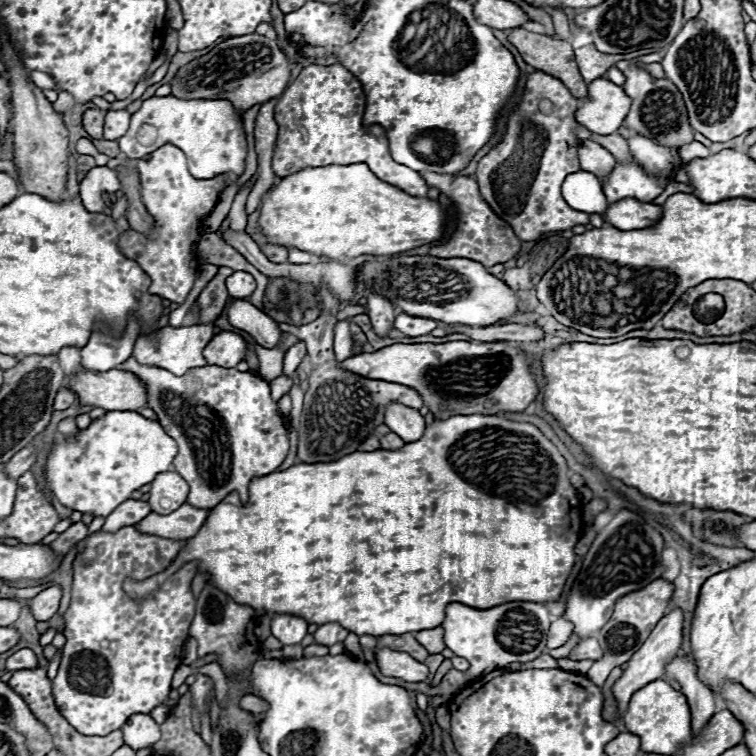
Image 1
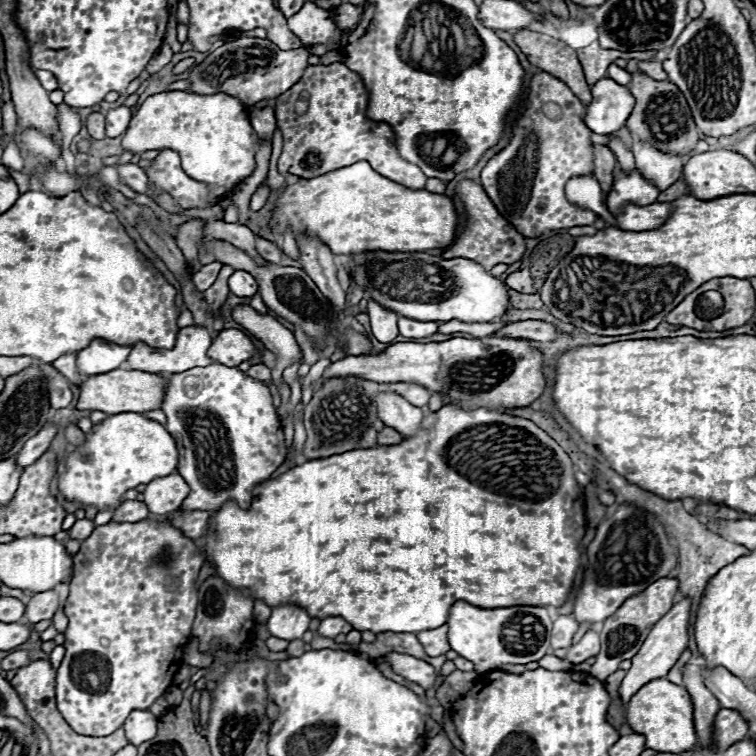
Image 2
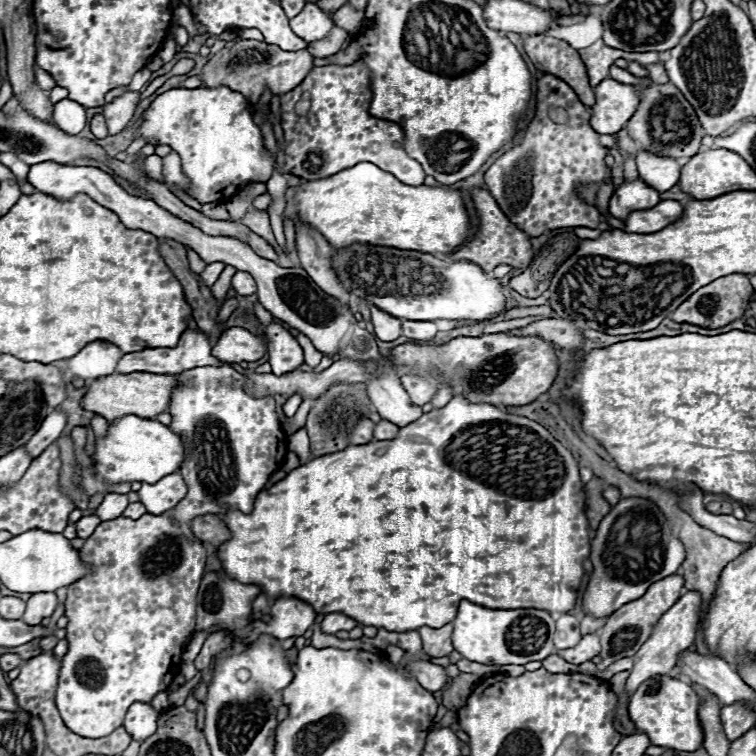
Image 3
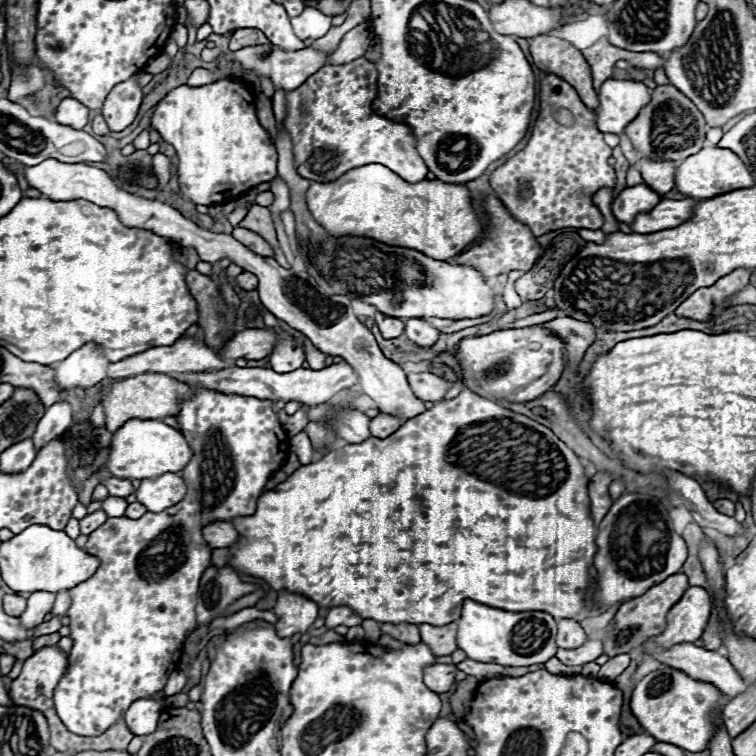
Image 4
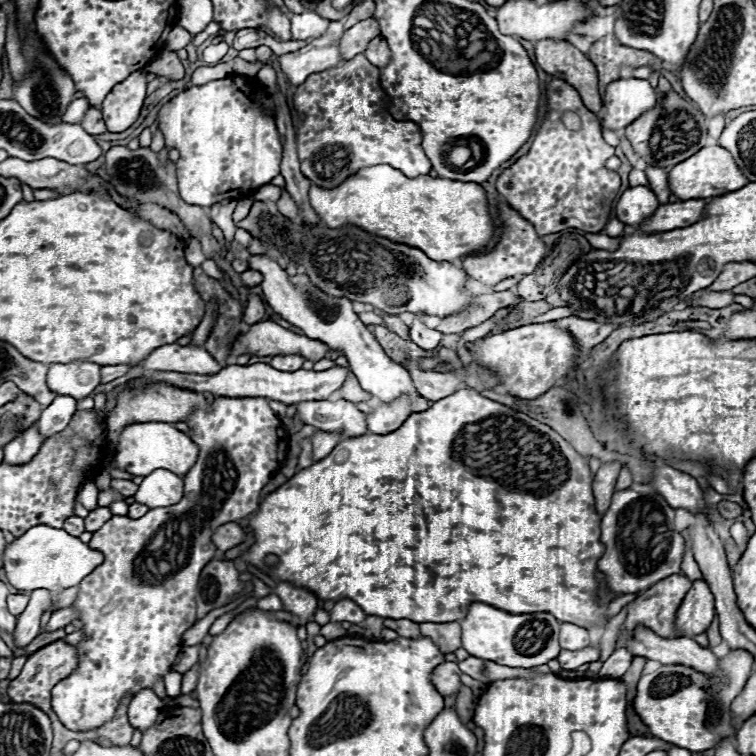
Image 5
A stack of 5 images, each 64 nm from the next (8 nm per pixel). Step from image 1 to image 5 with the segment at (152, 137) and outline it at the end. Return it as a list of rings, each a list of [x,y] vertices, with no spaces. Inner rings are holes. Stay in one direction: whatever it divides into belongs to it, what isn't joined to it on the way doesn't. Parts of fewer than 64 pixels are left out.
[[[230,74],[222,80],[192,86],[162,106],[162,110],[158,112],[158,128],[162,128],[164,132],[166,146],[178,148],[180,152],[178,190],[182,200],[194,206],[212,206],[224,198],[240,198],[254,188],[272,182],[272,178],[280,174],[282,142],[274,116],[264,110],[264,94],[266,90],[258,82],[258,78]]]

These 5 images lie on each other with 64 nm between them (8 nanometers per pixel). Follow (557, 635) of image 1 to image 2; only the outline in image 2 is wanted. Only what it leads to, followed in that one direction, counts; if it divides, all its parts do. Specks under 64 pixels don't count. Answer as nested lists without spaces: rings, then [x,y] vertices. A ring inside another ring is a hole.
[[[558,616],[552,628],[552,648],[568,648],[578,630],[578,620],[574,616]]]

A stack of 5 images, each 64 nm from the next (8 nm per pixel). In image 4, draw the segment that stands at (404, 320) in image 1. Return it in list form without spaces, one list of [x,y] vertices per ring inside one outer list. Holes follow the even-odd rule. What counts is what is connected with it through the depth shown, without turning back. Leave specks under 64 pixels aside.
[[[410,318],[408,322],[406,322],[406,332],[404,332],[406,336],[408,336],[408,340],[412,340],[416,346],[422,346],[422,348],[430,348],[430,346],[434,346],[436,344],[436,340],[438,340],[438,330],[436,328],[432,328],[426,320],[422,320],[422,318]]]

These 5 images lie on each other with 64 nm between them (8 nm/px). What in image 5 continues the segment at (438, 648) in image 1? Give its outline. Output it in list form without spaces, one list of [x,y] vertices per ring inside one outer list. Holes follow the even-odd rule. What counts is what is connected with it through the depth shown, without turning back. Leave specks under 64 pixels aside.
[[[422,622],[420,632],[422,632],[422,636],[432,638],[444,654],[454,652],[462,646],[462,628],[458,622],[446,622],[446,624]]]

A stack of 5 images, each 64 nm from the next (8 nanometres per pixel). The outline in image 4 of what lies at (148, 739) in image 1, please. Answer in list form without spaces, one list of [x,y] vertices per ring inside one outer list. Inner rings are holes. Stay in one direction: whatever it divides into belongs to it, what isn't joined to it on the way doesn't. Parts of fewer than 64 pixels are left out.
[[[138,698],[134,700],[134,704],[126,710],[124,718],[128,728],[136,734],[136,736],[146,736],[150,732],[156,730],[158,724],[158,716],[162,710],[162,700],[156,698]]]

